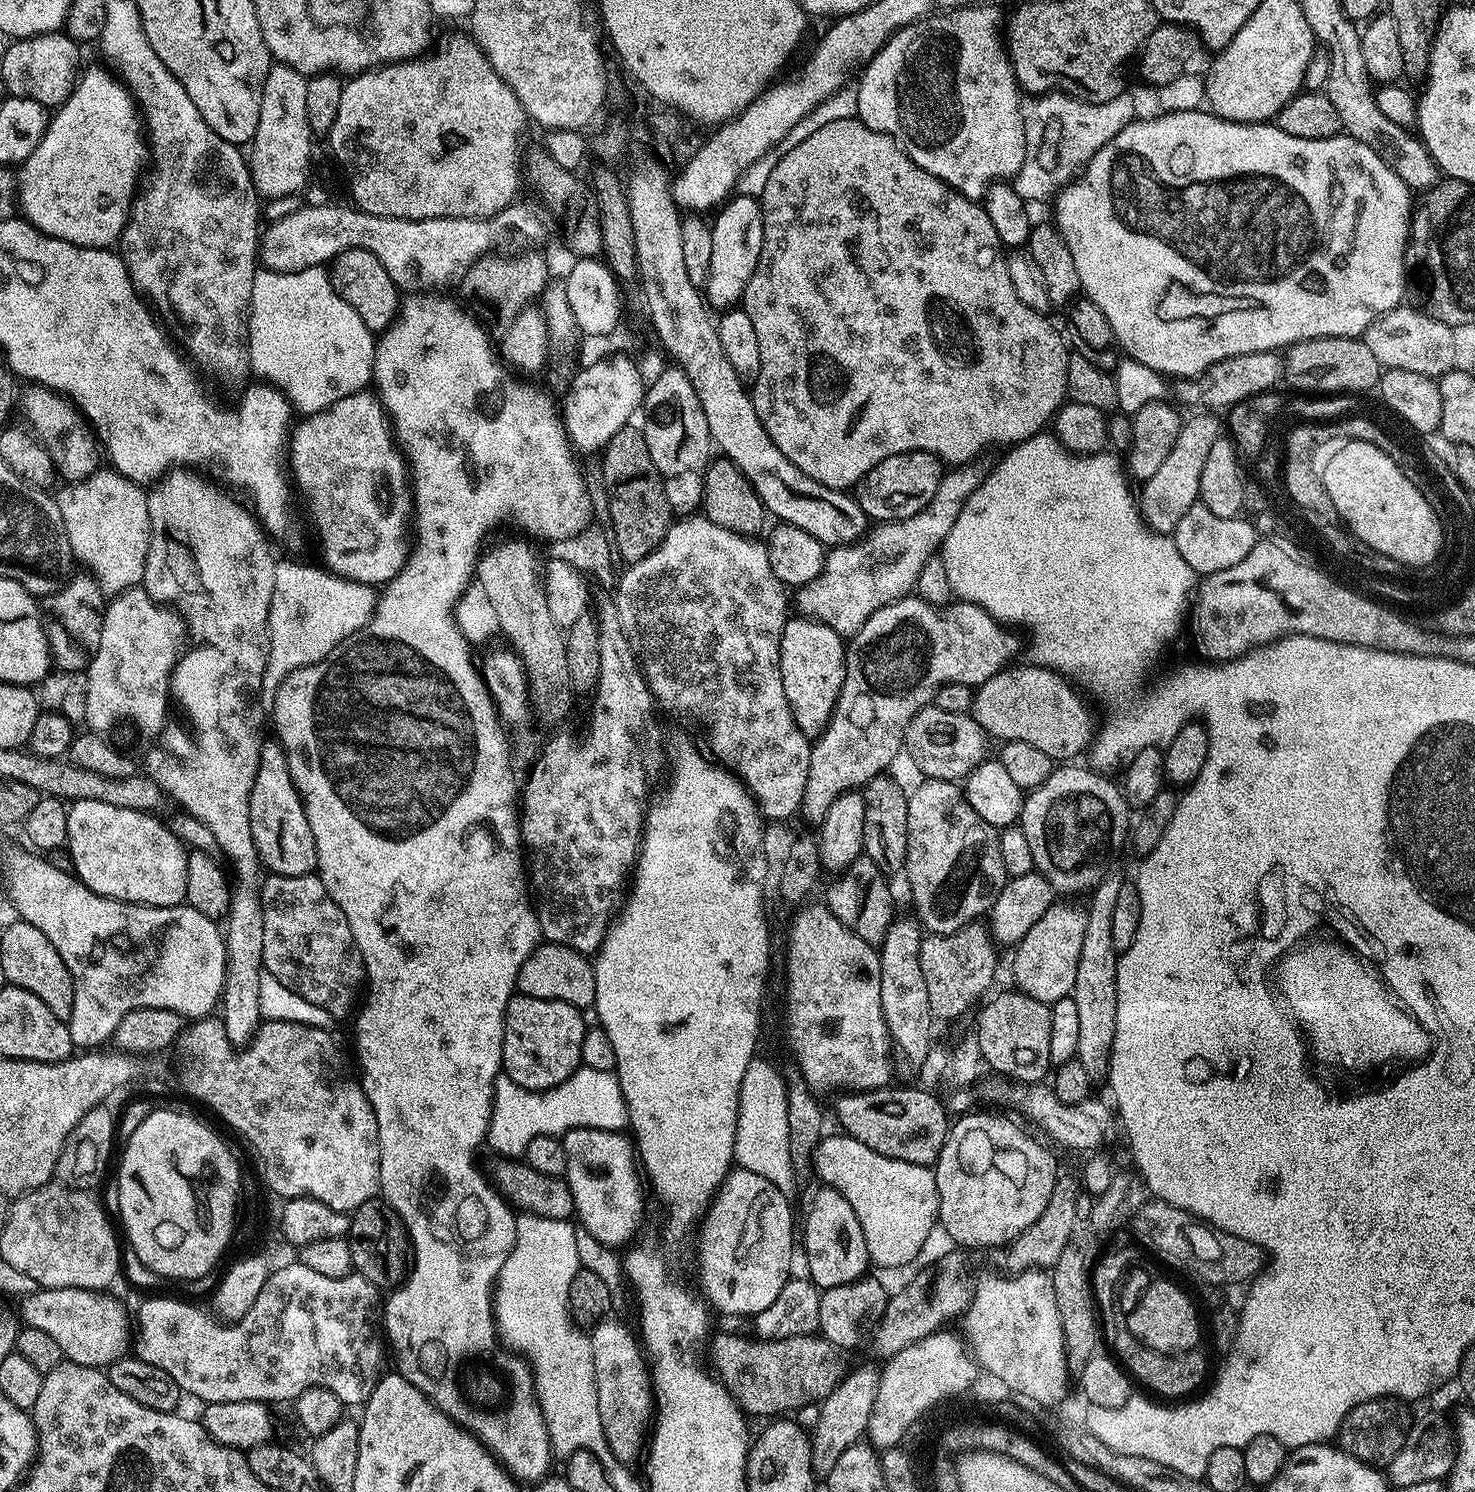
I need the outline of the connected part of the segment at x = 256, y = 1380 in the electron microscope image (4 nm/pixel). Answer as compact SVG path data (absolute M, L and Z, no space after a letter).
M292 1262L285 1268L277 1267L272 1275L268 1277L266 1286L262 1286L262 1294L258 1294L258 1302L246 1310L246 1314L235 1322L222 1322L219 1324L215 1320L217 1317L211 1311L207 1312L204 1308L199 1308L196 1304L191 1304L191 1299L175 1300L172 1296L152 1296L140 1308L140 1325L134 1328L134 1355L142 1362L150 1362L150 1366L158 1366L158 1370L166 1370L174 1382L178 1382L181 1392L198 1394L208 1404L218 1402L250 1402L259 1400L261 1402L273 1402L272 1400L295 1401L302 1390L310 1386L326 1386L326 1390L334 1390L338 1398L344 1405L363 1406L367 1404L374 1386L382 1375L380 1367L384 1364L384 1352L386 1356L386 1344L382 1339L382 1296L370 1281L355 1274L349 1274L342 1278L326 1278L323 1274L317 1274L315 1270L309 1270L298 1262Z

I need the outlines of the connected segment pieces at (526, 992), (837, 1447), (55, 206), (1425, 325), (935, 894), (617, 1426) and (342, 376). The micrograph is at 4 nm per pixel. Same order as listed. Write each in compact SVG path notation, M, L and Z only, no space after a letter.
M540 942L526 962L522 962L522 970L518 970L516 992L530 998L566 1002L581 1010L591 1009L596 1003L596 969L593 961L583 952L570 946Z
M860 1364L856 1369L849 1371L844 1379L840 1381L838 1387L832 1391L827 1398L819 1405L820 1417L816 1420L816 1432L811 1433L812 1437L812 1467L817 1473L827 1474L838 1462L838 1454L846 1450L852 1444L857 1443L867 1433L870 1414L874 1406L874 1398L878 1398L878 1388L880 1386L881 1369L875 1368L872 1364Z
M86 68L73 86L72 93L51 113L44 137L19 169L18 208L23 219L47 236L62 238L79 248L108 248L119 241L128 225L132 203L141 183L140 171L144 163L149 163L150 148L133 93L106 69Z
M1397 306L1384 312L1365 330L1362 337L1381 369L1414 370L1414 374L1426 374L1433 378L1453 371L1457 367L1453 325L1438 322L1415 306L1404 307Z
M930 779L920 783L924 784L911 789L908 798L908 849L903 875L908 876L908 888L920 907L918 916L923 927L932 934L957 932L972 919L979 919L983 912L984 915L991 913L993 902L1010 879L1006 866L1002 866L1002 853L998 851L1000 834L997 828L982 822L982 818L974 814L959 783Z
M605 1318L600 1320L596 1324L591 1325L590 1328L592 1349L594 1350L594 1378L598 1386L598 1410L602 1414L604 1433L612 1453L622 1461L632 1462L639 1450L641 1453L642 1440L640 1444L640 1438L644 1426L646 1428L649 1423L654 1397L650 1372L646 1367L646 1356L642 1351L642 1344L638 1339L637 1333L633 1329L631 1332L622 1321L612 1319Z
M323 267L308 268L297 272L256 271L254 274L254 290L250 294L250 306L248 307L248 364L260 375L257 377L261 381L280 389L297 413L321 412L330 406L334 406L334 402L339 402L342 398L350 398L350 394L365 391L373 383L372 367L374 366L375 357L376 340L370 335L367 326L356 319L354 306L347 304L334 290L332 277Z

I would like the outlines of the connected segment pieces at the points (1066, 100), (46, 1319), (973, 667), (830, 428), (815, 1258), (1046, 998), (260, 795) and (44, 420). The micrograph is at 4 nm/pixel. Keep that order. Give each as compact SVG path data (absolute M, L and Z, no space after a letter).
M1121 90L1110 102L1101 104L1088 104L1084 100L1075 100L1072 96L1063 94L1042 94L1039 95L1032 105L1027 105L1024 114L1024 133L1026 134L1026 158L1014 177L1014 189L1023 198L1033 196L1036 200L1048 200L1057 195L1061 190L1068 187L1073 180L1083 173L1090 158L1106 146L1127 124L1132 123L1132 96L1128 90Z
M41 1288L39 1292L19 1297L18 1316L23 1327L42 1330L45 1334L50 1334L50 1338L54 1338L54 1342L58 1342L58 1346L62 1346L65 1361L81 1364L87 1368L103 1369L105 1366L113 1364L115 1360L119 1360L130 1348L128 1316L124 1313L123 1306L114 1297L108 1295L112 1294L91 1288Z
M912 594L905 596L902 600L895 600L878 610L874 610L874 614L870 614L870 618L866 618L866 622L856 631L855 636L847 641L844 658L844 681L842 682L842 690L838 694L836 709L830 718L828 729L820 736L815 737L812 745L810 774L806 778L806 790L804 791L804 802L802 805L803 815L808 815L813 822L819 822L823 820L826 810L830 810L834 798L838 798L843 792L863 789L864 785L870 783L874 777L887 773L889 771L888 767L895 762L896 755L901 755L906 726L911 722L918 710L929 707L935 701L936 692L940 689L940 685L970 684L979 686L982 682L994 678L994 674L998 674L1003 668L1009 667L1015 661L1012 659L1015 658L1016 651L1020 648L1020 640L1014 633L1007 632L1006 629L1008 628L1001 621L993 618L986 609L980 608L976 604L953 602L940 607L928 604L925 600L921 600Z
M843 118L843 120L841 120L841 121L836 121L836 122L829 122L829 123L827 123L827 124L826 124L826 126L824 126L824 127L822 127L822 130L817 130L817 131L815 131L815 133L814 133L814 134L811 134L811 135L810 135L810 138L808 138L808 139L806 139L806 141L804 141L804 142L801 142L801 143L799 143L799 144L798 144L798 146L794 146L794 148L793 148L793 149L792 149L792 150L790 150L790 152L789 152L789 153L787 153L787 154L785 154L785 156L781 156L781 157L779 157L779 160L778 160L778 162L777 162L777 165L776 165L776 166L774 166L774 170L772 170L772 171L771 171L771 173L770 173L770 176L769 176L769 177L768 177L768 179L767 179L767 181L766 181L766 188L765 188L765 189L764 189L764 190L762 190L762 192L761 192L761 194L760 194L760 196L759 196L759 197L758 197L758 199L759 199L759 202L760 202L760 209L761 209L761 210L762 210L762 254L758 254L758 266L754 266L754 274L750 274L750 282L746 282L746 290L745 290L745 291L744 291L744 299L743 299L743 301L742 301L742 307L743 307L743 310L744 310L744 312L745 312L745 313L746 313L746 314L750 314L750 323L752 323L752 324L753 324L753 326L754 326L754 334L758 334L758 347L759 347L759 352L760 352L760 356L761 356L761 358L762 358L762 366L761 366L761 367L760 367L760 369L759 369L759 370L758 370L758 374L757 374L757 375L756 375L756 376L755 376L755 378L754 378L754 383L753 383L753 384L756 384L756 385L754 385L754 386L753 386L753 385L751 385L751 388L750 388L750 395L751 395L751 398L752 398L752 401L753 401L753 402L754 402L754 410L758 410L758 418L759 418L759 419L760 419L760 421L761 421L761 422L762 422L762 426L766 426L766 434L770 434L770 438L774 438L774 446L778 446L778 450L782 450L782 454L786 454L786 458L790 458L790 462L794 462L794 466L798 466L798 470L802 470L802 474L806 474L806 475L807 475L807 476L809 476L809 477L810 477L810 478L814 478L814 482L822 482L822 486L826 486L826 487L827 487L827 488L838 488L838 489L841 489L841 490L848 490L848 489L851 489L851 488L852 488L852 487L853 487L853 486L855 486L855 485L857 485L857 484L859 484L859 483L860 483L860 481L861 481L861 480L863 480L863 478L864 478L864 475L865 475L865 474L866 474L866 473L868 473L868 472L869 472L869 470L871 470L871 469L872 469L872 468L873 468L873 467L874 467L874 466L878 466L878 462L882 462L882 458L890 458L890 457L891 457L891 456L893 456L893 455L894 455L894 454L902 454L902 453L903 453L903 452L928 452L928 453L930 453L930 454L931 454L931 456L935 456L935 457L936 457L936 459L937 459L937 460L938 460L938 461L939 461L939 462L940 462L940 464L941 464L941 465L944 465L944 466L968 466L968 465L971 465L971 464L972 464L972 463L973 463L973 461L972 461L972 459L974 459L974 458L975 458L975 456L980 456L980 455L982 455L982 454L983 454L983 452L984 452L984 451L986 451L986 450L987 450L987 448L996 448L996 447L998 447L998 446L999 446L999 444L1004 444L1004 445L1003 445L1003 446L1015 446L1015 445L1018 445L1018 444L1021 444L1021 443L1022 443L1022 441L1024 441L1024 440L1029 440L1029 439L1030 439L1030 438L1031 438L1031 436L1038 436L1038 435L1041 435L1041 433L1043 433L1043 432L1044 432L1044 431L1045 431L1045 428L1044 428L1044 423L1046 423L1046 422L1047 422L1047 420L1048 420L1048 423L1049 423L1049 421L1051 421L1051 420L1052 420L1052 419L1053 419L1053 417L1055 417L1055 415L1056 415L1056 413L1057 413L1057 412L1059 412L1059 410L1060 410L1060 405L1061 405L1061 404L1063 404L1063 403L1065 403L1065 400L1066 400L1066 397L1067 397L1067 395L1068 395L1068 383L1067 383L1067 382L1066 382L1066 366L1067 366L1067 365L1068 365L1068 354L1069 354L1069 349L1068 349L1068 348L1067 348L1067 347L1066 347L1066 344L1065 344L1065 341L1064 341L1064 340L1063 340L1063 339L1062 339L1062 336L1061 336L1061 340L1062 340L1062 341L1060 341L1060 336L1059 336L1059 334L1058 334L1058 333L1056 333L1056 332L1055 332L1055 330L1054 330L1054 329L1052 329L1052 324L1051 324L1051 322L1050 322L1050 321L1048 321L1048 318L1047 318L1047 317L1046 317L1046 316L1045 316L1045 315L1044 315L1044 314L1043 314L1043 313L1040 313L1040 312L1035 312L1035 311L1034 311L1034 310L1030 310L1030 306L1026 306L1026 302L1022 302L1022 298L1018 298L1018 294L1017 294L1017 293L1016 293L1016 292L1015 292L1015 291L1014 291L1014 286L1013 286L1013 285L1012 285L1012 284L1011 284L1011 282L1010 282L1010 270L1009 270L1009 269L1008 269L1008 262L1007 262L1007 259L1006 259L1006 248L1005 248L1005 247L1004 247L1004 245L1002 245L1002 244L1001 244L1001 243L1000 243L1000 240L999 240L999 238L998 238L998 233L997 233L997 231L996 231L996 230L994 230L994 225L993 225L993 223L992 223L992 222L990 222L990 215L988 215L988 214L987 214L987 210L986 210L986 208L985 208L985 205L984 205L984 204L983 204L983 203L980 203L980 202L977 202L977 201L975 201L975 200L967 200L967 199L966 199L966 197L965 197L965 196L963 196L963 195L961 195L961 193L960 193L960 192L955 192L955 191L954 191L954 190L953 190L953 188L950 188L950 187L948 187L948 185L947 185L947 184L944 184L944 183L942 183L942 182L941 182L941 180L940 180L940 179L938 179L938 177L936 177L936 176L931 176L931 175L930 175L930 173L928 173L928 172L927 172L927 171L926 171L926 170L922 170L922 169L921 169L921 168L920 168L920 167L919 167L919 166L918 166L918 165L916 165L916 163L914 163L914 162L913 162L913 161L912 161L912 160L911 160L911 158L909 158L909 156L907 156L907 155L906 155L906 153L905 153L905 152L904 152L904 151L903 151L903 150L902 150L902 149L900 149L900 146L899 146L899 144L897 144L897 143L896 143L896 140L895 140L895 139L894 139L894 138L893 138L893 137L892 137L892 136L887 136L887 135L886 135L886 134L882 134L882 133L881 133L881 132L879 132L879 131L878 131L878 130L870 130L870 129L869 129L869 128L868 128L868 127L867 127L867 126L866 126L866 125L864 125L864 123L863 123L863 122L861 122L861 121L860 121L860 119L859 119L859 118L855 118L855 119L852 119L852 118Z
M827 1186L817 1187L816 1197L808 1208L808 1217L804 1220L804 1260L808 1263L807 1279L811 1280L817 1288L823 1290L834 1286L846 1286L861 1279L864 1272L870 1268L868 1251L866 1250L866 1238L862 1238L862 1226L858 1222L850 1202L838 1194L838 1190Z
M1057 902L1050 906L1050 910L1046 910L1046 914L1042 914L1042 918L1038 918L1038 922L1034 922L1034 926L1030 926L1030 930L1014 948L1016 957L1012 960L1012 972L1016 975L1015 987L1019 991L1049 1006L1072 995L1074 978L1078 978L1078 958L1082 958L1082 941L1086 934L1087 918L1087 907L1079 908L1076 904Z
M275 738L265 739L260 748L258 774L254 778L254 790L250 790L250 834L260 855L260 863L269 873L277 876L310 876L317 871L318 850L314 833L306 818L304 802L301 800L294 782L290 778L290 766L286 762L284 747Z
M47 390L32 391L36 392L28 392L24 396L24 412L28 415L29 420L27 423L50 454L57 473L65 481L75 482L96 471L98 467L98 461L96 461L98 446L77 409L57 393Z

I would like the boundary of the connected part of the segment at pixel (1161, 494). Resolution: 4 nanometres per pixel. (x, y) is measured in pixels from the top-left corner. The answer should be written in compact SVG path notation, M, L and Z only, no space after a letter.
M1196 416L1193 420L1185 419L1180 426L1180 433L1166 454L1166 462L1148 480L1143 481L1144 488L1138 492L1138 507L1144 524L1156 534L1175 533L1178 522L1182 522L1182 514L1197 503L1200 494L1202 465L1210 455L1210 446L1218 439L1216 424L1208 416Z

